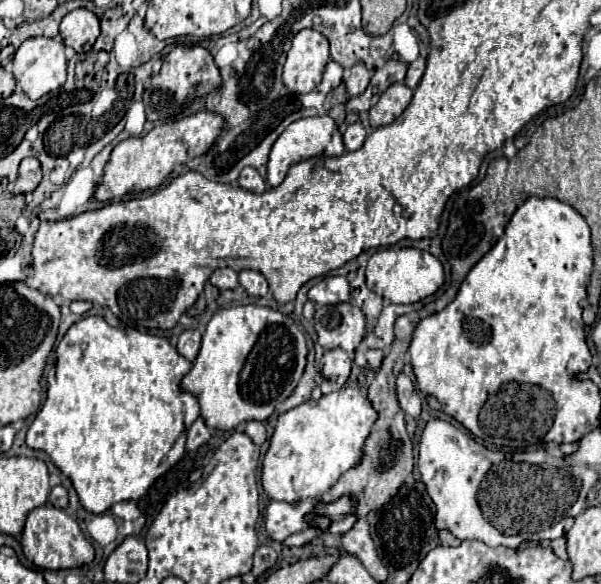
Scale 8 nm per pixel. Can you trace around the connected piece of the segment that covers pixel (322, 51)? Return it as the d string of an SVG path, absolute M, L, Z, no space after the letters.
M313 28L301 30L293 38L283 68L283 82L291 92L311 92L319 86L323 70L329 62L329 42Z

